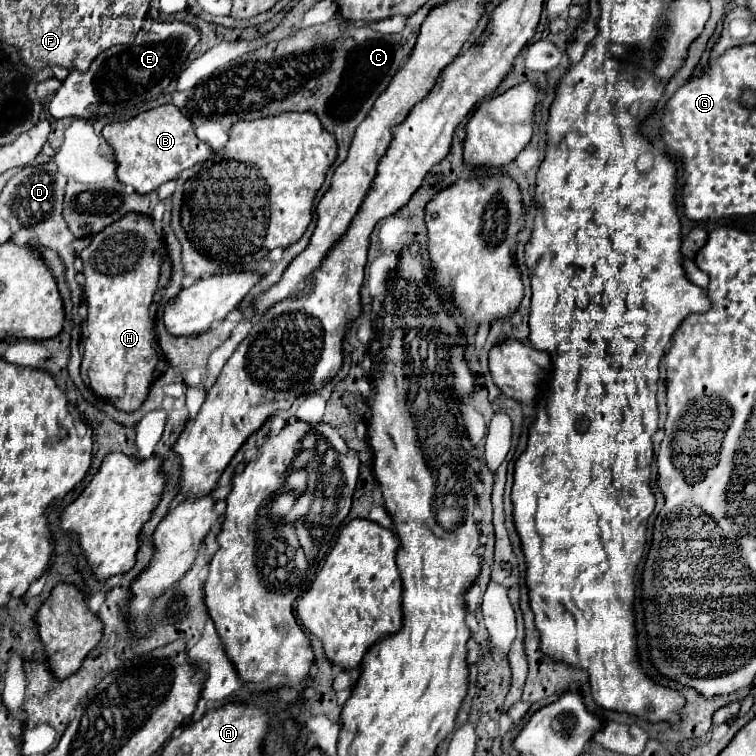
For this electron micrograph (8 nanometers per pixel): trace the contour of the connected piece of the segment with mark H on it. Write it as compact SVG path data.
M129 213L123 219L115 221L113 225L105 227L101 233L93 235L91 245L79 253L85 275L83 289L89 305L87 337L83 339L81 377L85 383L89 383L89 387L97 395L105 397L111 405L115 405L121 411L137 411L143 405L159 363L159 355L153 349L153 333L149 317L149 307L153 305L153 295L157 291L161 275L161 259L157 255L159 249L163 249L163 239L157 235L151 219L147 215Z

